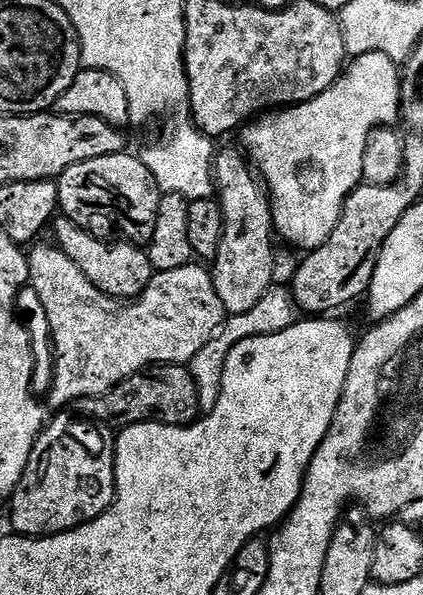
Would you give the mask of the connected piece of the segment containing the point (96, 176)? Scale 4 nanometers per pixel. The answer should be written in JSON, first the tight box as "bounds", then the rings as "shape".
{"bounds":[58,151,162,247],"shape":[[[128,151],[123,153],[115,153],[114,155],[106,155],[105,157],[99,157],[98,159],[90,159],[86,163],[71,165],[71,167],[69,167],[69,169],[58,179],[58,184],[60,186],[60,203],[58,209],[63,216],[68,218],[68,220],[73,221],[76,225],[81,225],[87,233],[93,233],[95,237],[119,239],[122,241],[127,241],[133,245],[144,247],[147,246],[148,241],[154,235],[154,223],[158,219],[158,203],[160,202],[162,194],[158,187],[158,183],[155,182],[154,175],[152,175],[147,167],[144,166],[141,158],[136,155],[131,157],[130,153],[131,152]]]}

